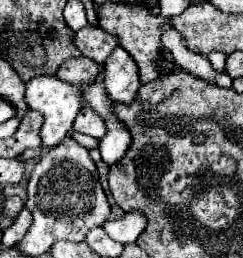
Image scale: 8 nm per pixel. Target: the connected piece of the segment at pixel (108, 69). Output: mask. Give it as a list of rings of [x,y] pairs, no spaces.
[[[117,46],[105,60],[103,82],[111,100],[121,100],[123,104],[133,102],[133,96],[141,86],[139,72],[135,60],[121,46]]]

